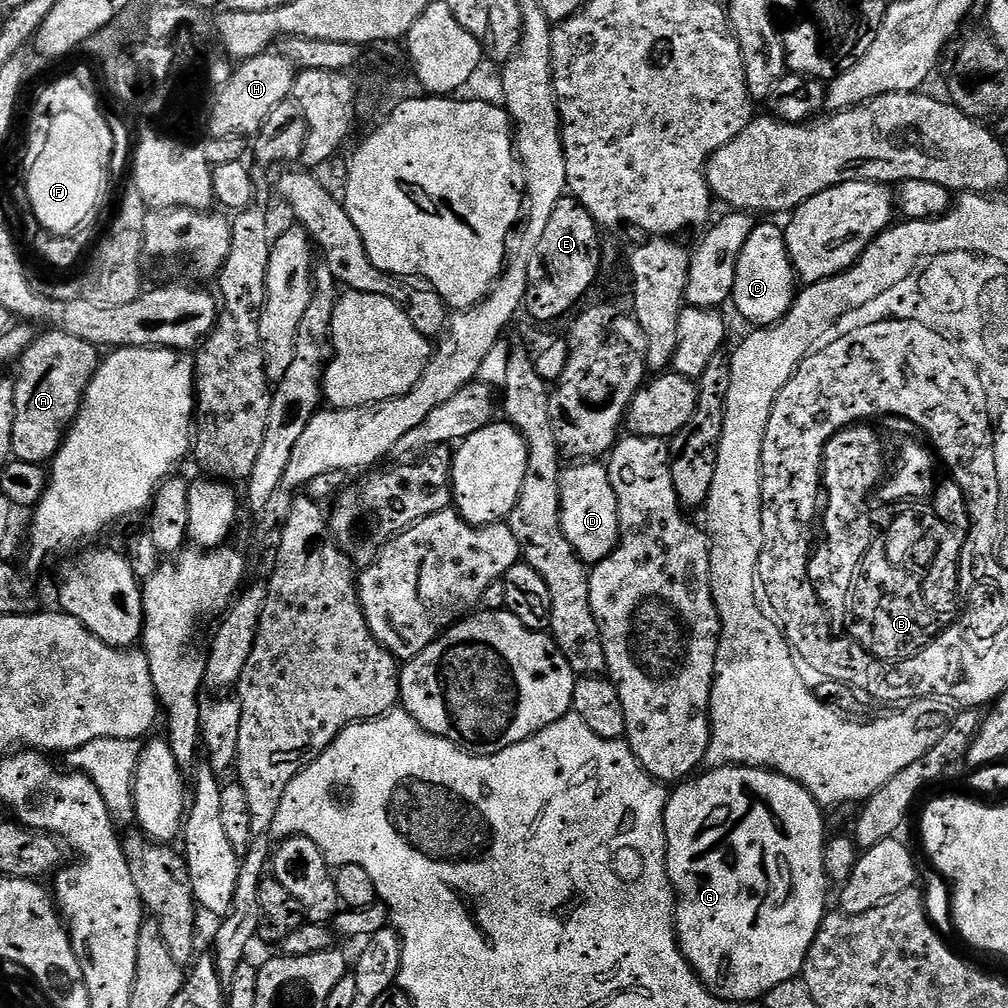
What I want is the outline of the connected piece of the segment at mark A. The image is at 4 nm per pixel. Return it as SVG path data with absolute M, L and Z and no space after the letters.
M48 330L37 335L36 341L18 361L20 376L14 394L14 442L12 455L22 462L47 465L60 448L72 421L80 413L80 404L88 383L100 367L101 353L90 342L65 332Z

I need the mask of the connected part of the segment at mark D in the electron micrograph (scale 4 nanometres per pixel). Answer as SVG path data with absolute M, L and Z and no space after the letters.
M576 462L573 468L565 467L560 473L560 485L562 486L562 530L574 546L574 550L580 555L585 565L594 566L606 559L620 544L620 515L618 514L618 498L614 494L614 486L610 486L608 469L600 462Z

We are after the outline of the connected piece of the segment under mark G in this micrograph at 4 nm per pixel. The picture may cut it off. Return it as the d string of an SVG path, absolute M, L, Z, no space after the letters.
M730 767L704 770L677 783L671 789L668 805L664 811L664 829L668 843L668 877L676 890L677 899L676 939L680 942L680 949L688 959L689 966L698 973L700 981L718 998L730 1000L736 1006L746 1003L747 1000L760 1002L770 990L774 990L774 986L787 980L795 980L803 973L804 959L829 907L827 904L830 881L824 865L826 839L824 816L826 816L825 809L817 804L813 796L801 784L786 778L780 772L772 772L769 768Z

